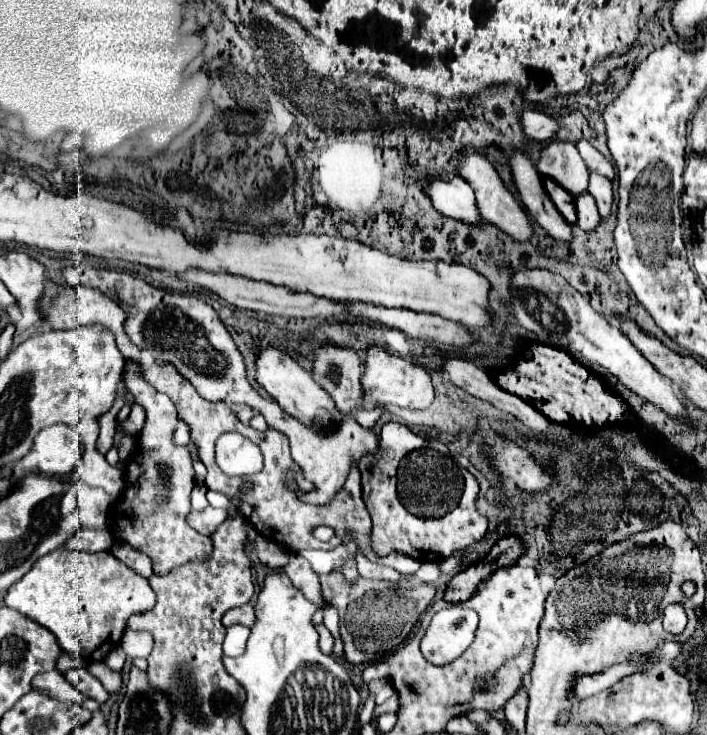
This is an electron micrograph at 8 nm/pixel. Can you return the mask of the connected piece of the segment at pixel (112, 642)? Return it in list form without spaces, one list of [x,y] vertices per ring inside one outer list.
[[[57,549],[43,555],[29,573],[9,587],[5,603],[49,629],[63,651],[81,655],[87,661],[101,661],[119,645],[129,615],[153,609],[155,593],[145,577],[111,553]]]

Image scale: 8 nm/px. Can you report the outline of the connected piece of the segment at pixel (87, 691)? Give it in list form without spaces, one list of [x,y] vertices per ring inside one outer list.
[[[73,669],[73,671],[65,673],[65,677],[67,677],[67,681],[69,681],[79,693],[83,693],[83,695],[87,695],[87,697],[93,697],[93,699],[99,701],[99,703],[105,703],[105,701],[107,701],[109,691],[101,685],[101,681],[99,681],[95,675],[91,675],[87,669]]]

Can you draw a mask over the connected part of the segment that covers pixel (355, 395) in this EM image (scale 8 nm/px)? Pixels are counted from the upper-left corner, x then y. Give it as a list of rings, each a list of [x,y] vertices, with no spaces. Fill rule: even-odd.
[[[335,345],[315,349],[313,379],[333,397],[337,409],[345,415],[363,409],[361,373],[357,351]]]

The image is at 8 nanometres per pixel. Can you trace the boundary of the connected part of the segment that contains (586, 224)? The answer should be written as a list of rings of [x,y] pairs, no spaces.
[[[587,193],[587,195],[577,197],[575,203],[577,203],[577,215],[579,215],[577,225],[579,225],[585,233],[593,233],[593,231],[601,225],[601,215],[599,215],[599,211],[597,211],[595,199]]]

